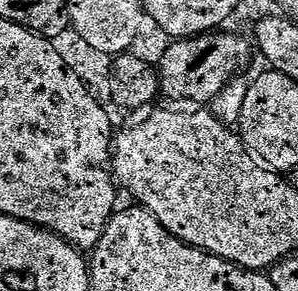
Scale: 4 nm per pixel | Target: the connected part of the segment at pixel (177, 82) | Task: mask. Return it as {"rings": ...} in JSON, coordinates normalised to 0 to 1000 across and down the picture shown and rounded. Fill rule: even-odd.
{"rings":[[[701,110],[654,131],[607,131],[574,148],[577,162],[530,220],[537,302],[577,344],[698,357],[789,268],[822,251],[852,189],[852,158],[829,127],[802,117]]]}

